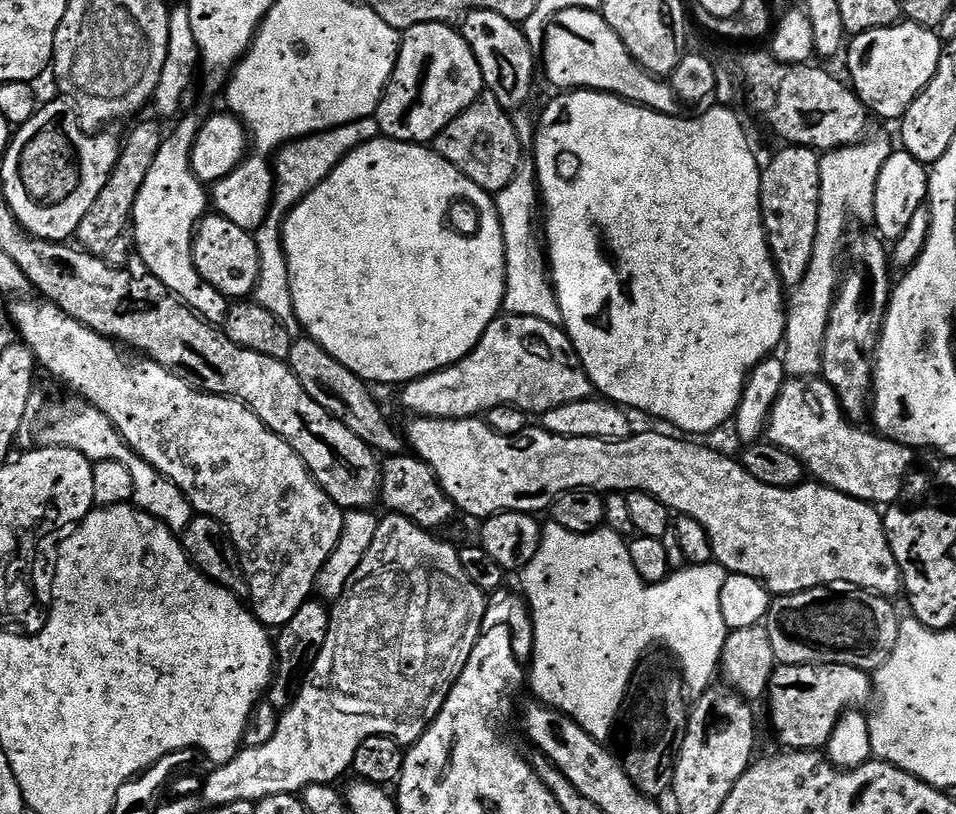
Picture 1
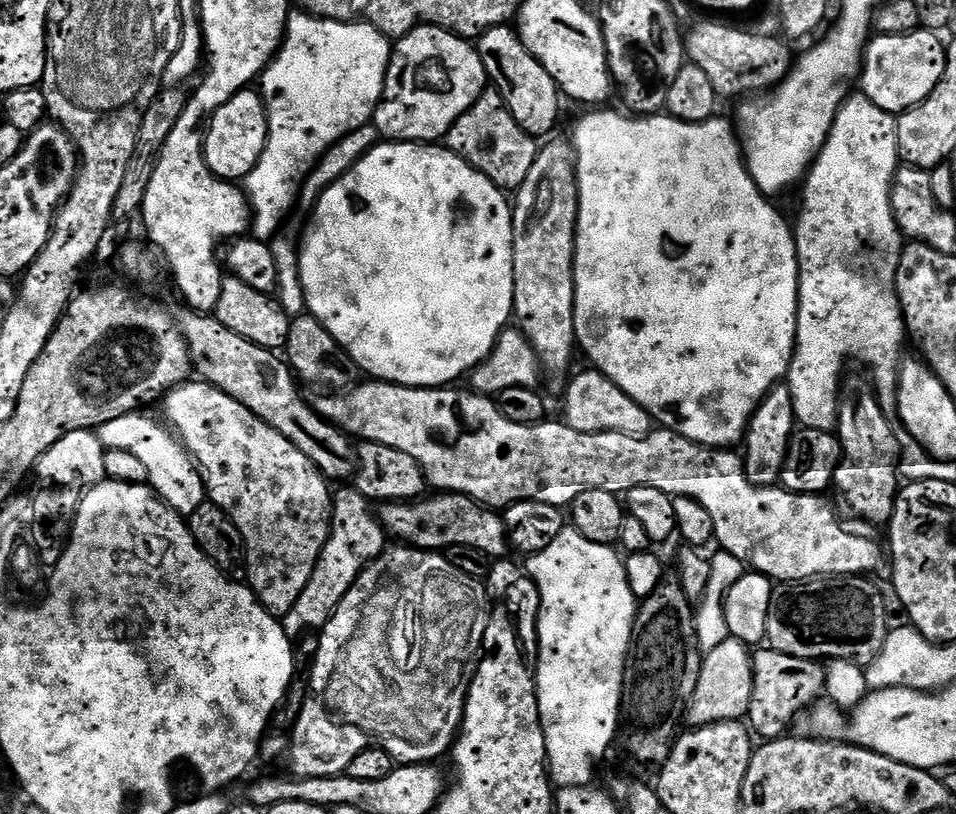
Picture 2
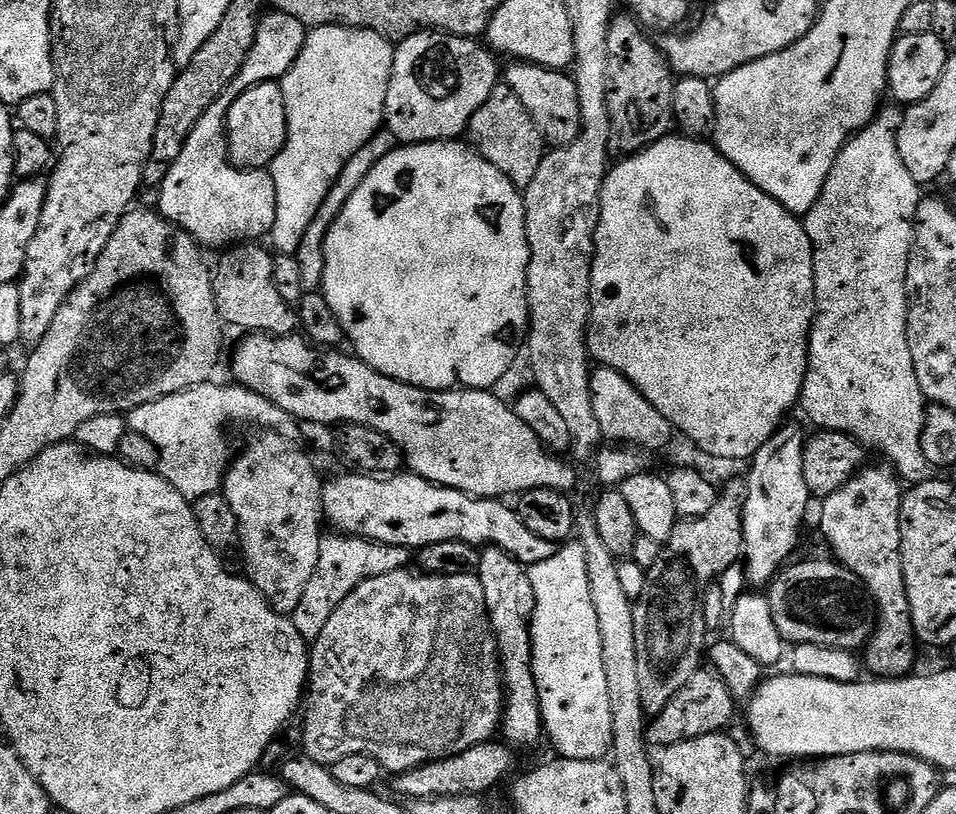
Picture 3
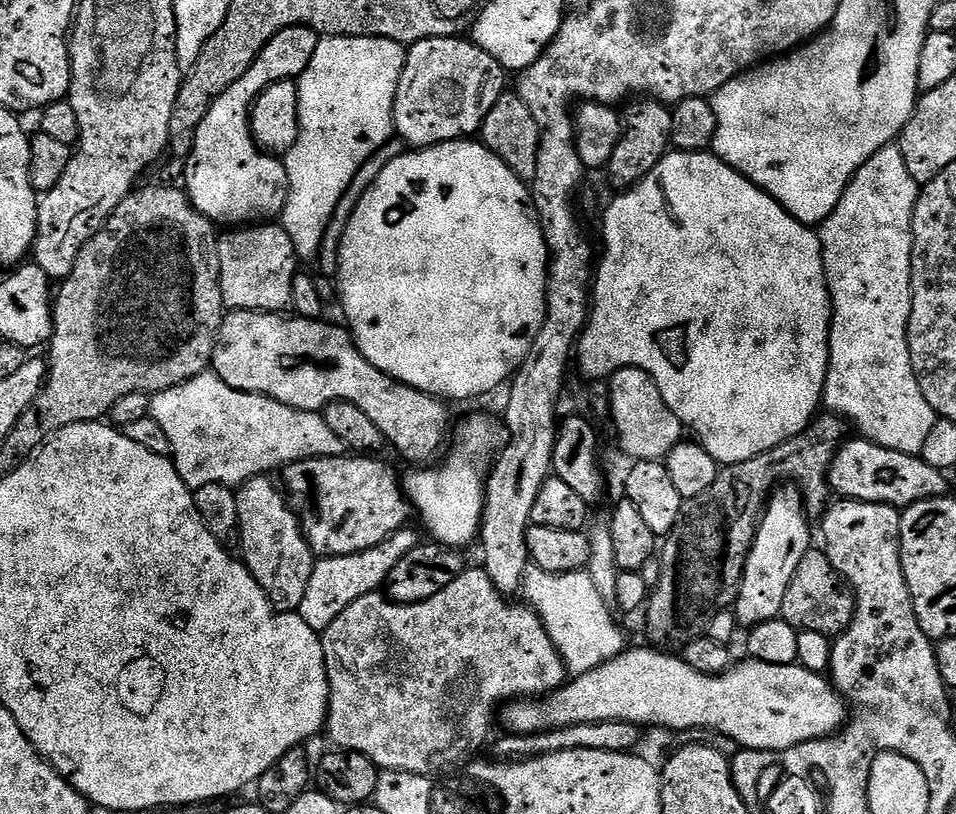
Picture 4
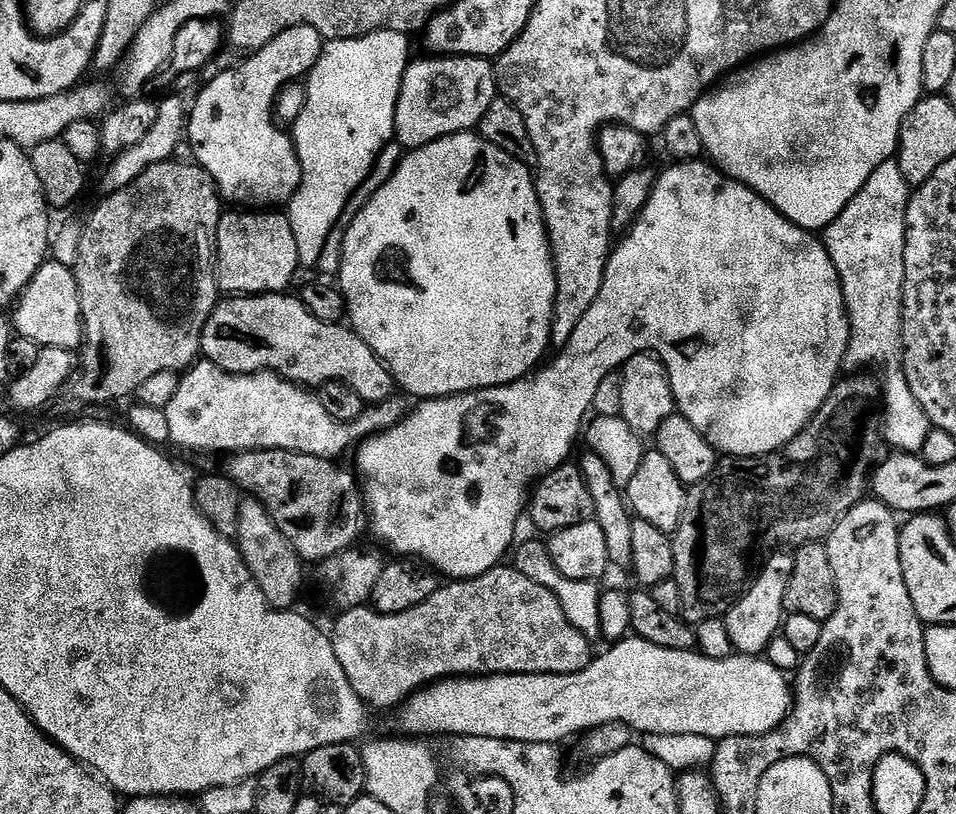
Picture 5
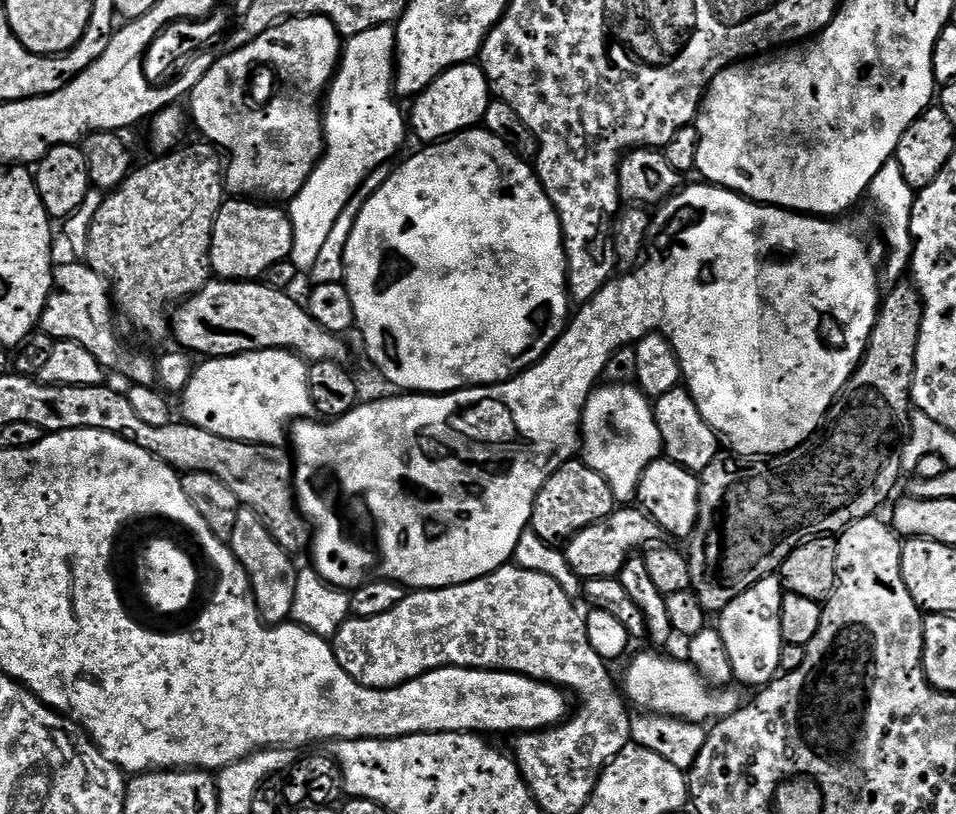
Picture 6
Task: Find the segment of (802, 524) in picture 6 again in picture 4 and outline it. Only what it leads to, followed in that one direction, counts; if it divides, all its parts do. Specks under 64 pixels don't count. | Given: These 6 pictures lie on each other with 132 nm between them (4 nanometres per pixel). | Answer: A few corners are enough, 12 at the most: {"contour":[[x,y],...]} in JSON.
{"contour":[[817,415],[684,501],[646,601],[653,645],[735,605],[756,525],[791,482],[830,497],[845,421]]}

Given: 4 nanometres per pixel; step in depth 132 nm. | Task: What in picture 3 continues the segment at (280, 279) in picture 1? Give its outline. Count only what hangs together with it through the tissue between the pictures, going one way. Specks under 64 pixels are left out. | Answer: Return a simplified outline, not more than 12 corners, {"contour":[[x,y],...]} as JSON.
{"contour":[[378,131],[346,162],[295,255],[305,292],[321,291],[324,243],[366,174],[398,147]]}

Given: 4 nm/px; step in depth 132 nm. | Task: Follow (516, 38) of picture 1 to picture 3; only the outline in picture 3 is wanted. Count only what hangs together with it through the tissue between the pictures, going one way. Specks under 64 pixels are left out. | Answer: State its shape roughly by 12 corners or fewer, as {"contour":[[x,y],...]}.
{"contour":[[509,63],[503,83],[549,145],[580,133],[575,79]]}

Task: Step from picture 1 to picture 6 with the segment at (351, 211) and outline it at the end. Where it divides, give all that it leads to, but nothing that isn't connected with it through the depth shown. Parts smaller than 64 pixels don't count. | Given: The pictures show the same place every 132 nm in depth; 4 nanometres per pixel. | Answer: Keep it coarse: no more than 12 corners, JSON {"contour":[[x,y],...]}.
{"contour":[[483,126],[421,147],[344,255],[408,394],[512,380],[570,319],[564,231]]}

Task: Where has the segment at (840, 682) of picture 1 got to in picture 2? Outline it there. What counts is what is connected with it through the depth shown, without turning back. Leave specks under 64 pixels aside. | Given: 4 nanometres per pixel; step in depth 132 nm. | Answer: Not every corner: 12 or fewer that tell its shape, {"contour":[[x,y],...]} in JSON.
{"contour":[[752,652],[751,727],[780,739],[825,695],[825,665]]}

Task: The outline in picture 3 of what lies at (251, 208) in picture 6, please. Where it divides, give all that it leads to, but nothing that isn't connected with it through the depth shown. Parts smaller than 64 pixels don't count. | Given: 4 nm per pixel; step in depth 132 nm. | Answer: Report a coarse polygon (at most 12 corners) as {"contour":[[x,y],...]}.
{"contour":[[229,247],[212,285],[225,325],[291,336],[297,309],[274,286],[273,253]]}

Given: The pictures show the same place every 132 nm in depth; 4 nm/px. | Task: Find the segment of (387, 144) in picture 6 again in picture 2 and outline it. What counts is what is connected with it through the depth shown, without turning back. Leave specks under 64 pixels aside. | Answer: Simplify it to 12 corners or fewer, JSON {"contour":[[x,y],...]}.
{"contour":[[289,15],[258,81],[242,180],[271,241],[320,157],[375,117],[392,49],[373,24]]}

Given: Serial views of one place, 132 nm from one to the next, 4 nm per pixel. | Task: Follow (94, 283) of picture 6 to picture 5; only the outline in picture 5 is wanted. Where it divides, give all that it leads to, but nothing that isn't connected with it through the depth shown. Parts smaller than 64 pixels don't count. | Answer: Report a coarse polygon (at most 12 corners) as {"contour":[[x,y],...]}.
{"contour":[[56,260],[11,313],[41,348],[82,344],[76,273]]}

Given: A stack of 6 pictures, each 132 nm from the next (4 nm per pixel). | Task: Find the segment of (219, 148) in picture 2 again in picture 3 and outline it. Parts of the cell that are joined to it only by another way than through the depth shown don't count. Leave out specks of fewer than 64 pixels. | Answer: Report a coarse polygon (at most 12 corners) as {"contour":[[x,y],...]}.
{"contour":[[279,81],[227,112],[228,159],[267,169],[288,139]]}

